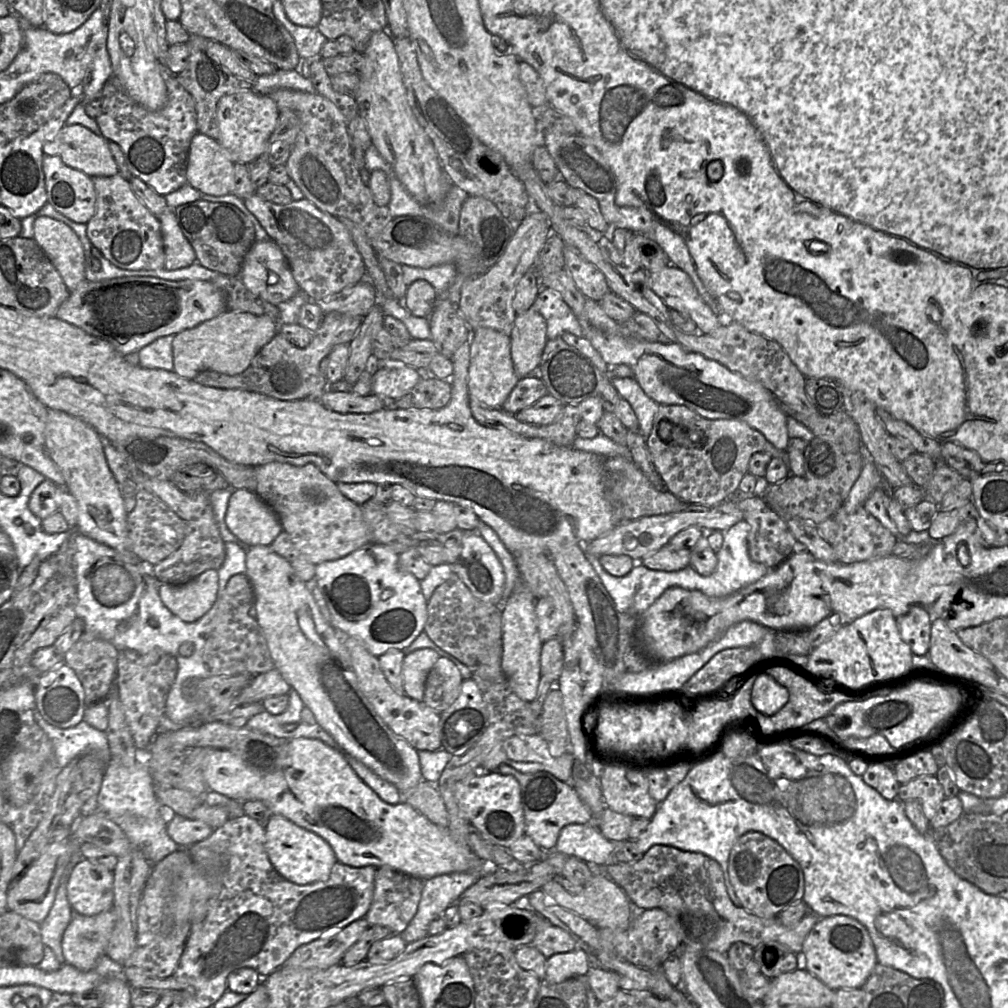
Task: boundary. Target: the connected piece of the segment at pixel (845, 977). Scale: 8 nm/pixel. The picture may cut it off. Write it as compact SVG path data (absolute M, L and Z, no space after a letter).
M844 915L822 917L806 936L797 955L797 969L805 968L833 990L862 987L878 964L867 928L858 920Z

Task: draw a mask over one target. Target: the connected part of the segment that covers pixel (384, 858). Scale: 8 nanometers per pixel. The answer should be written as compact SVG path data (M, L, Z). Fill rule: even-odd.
M295 738L288 740L287 755L285 757L284 766L278 770L273 771L259 771L247 765L236 753L227 749L215 749L209 752L207 763L205 765L204 779L208 791L215 791L223 794L226 797L236 801L262 801L271 811L272 815L281 815L294 824L309 830L321 838L323 838L332 848L338 863L350 867L364 867L374 866L376 869L379 867L387 867L398 872L413 876L422 881L433 878L438 875L449 874L454 872L471 872L483 875L488 873L492 867L489 867L482 861L469 846L457 840L448 830L447 827L438 826L429 821L424 815L412 808L407 803L388 804L384 802L363 780L356 774L351 765L349 764L348 757L339 749L331 747L321 740L311 738Z

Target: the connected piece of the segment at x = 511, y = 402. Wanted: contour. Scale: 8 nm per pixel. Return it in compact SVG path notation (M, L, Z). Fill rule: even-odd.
M522 377L501 409L509 414L516 415L520 410L530 407L546 394L548 394L547 388L540 378Z

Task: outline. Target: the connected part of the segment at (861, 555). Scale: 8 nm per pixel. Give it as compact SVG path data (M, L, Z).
M864 506L837 520L838 532L831 544L842 564L853 564L892 555L900 537L881 524Z

